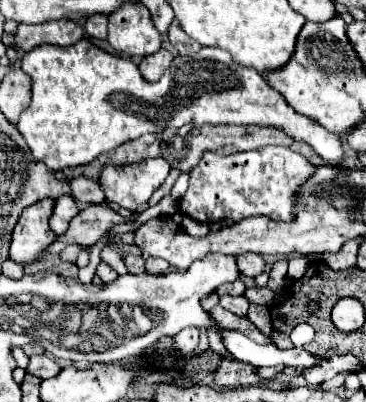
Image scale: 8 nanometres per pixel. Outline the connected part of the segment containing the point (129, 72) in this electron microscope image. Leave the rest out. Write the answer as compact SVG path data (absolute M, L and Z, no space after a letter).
M87 37L69 47L49 45L49 43L37 45L35 49L23 55L21 69L33 81L33 101L21 113L17 129L23 135L25 143L29 145L33 157L37 161L43 161L51 171L85 165L93 161L97 155L111 151L123 145L125 141L137 139L145 133L161 133L167 127L183 127L187 123L275 127L275 129L281 129L291 139L307 143L323 159L323 165L333 165L335 169L345 167L343 165L345 151L339 135L317 125L317 121L297 113L285 101L285 97L281 97L281 93L277 93L259 73L237 65L227 51L217 47L203 47L195 55L175 57L173 65L165 71L165 75L157 83L147 83L133 61L99 49Z

